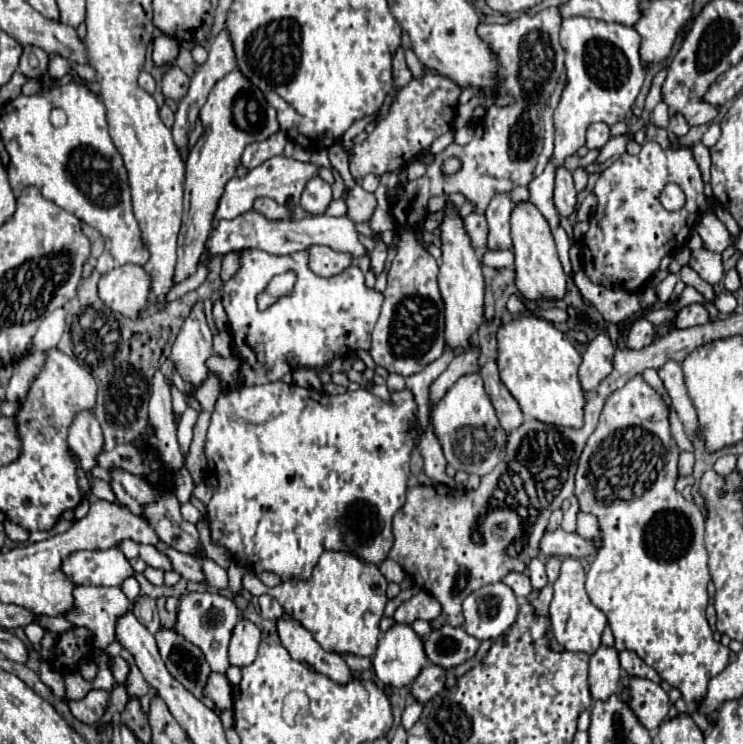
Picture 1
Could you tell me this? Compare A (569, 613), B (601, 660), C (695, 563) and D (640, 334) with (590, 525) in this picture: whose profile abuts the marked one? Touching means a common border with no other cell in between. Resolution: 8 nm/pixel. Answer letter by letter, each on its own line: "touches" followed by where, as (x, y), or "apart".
A: apart
B: apart
C: touches (598, 522)
D: apart

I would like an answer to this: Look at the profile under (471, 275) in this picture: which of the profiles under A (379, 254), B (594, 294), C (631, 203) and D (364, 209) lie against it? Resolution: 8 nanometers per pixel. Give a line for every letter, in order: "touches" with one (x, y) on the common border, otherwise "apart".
A: apart
B: apart
C: apart
D: apart

